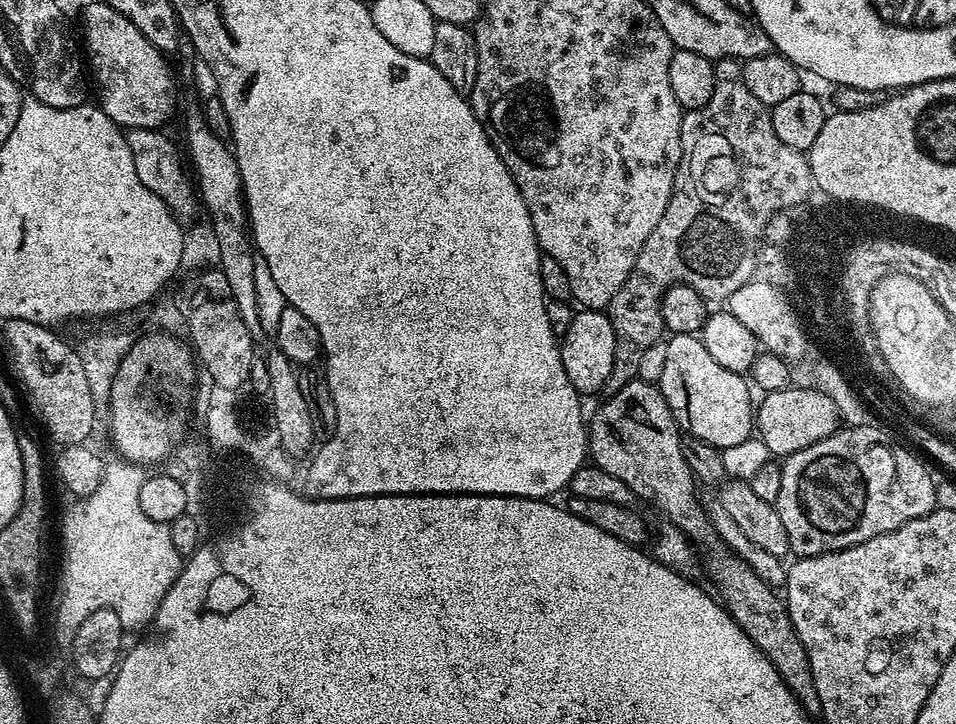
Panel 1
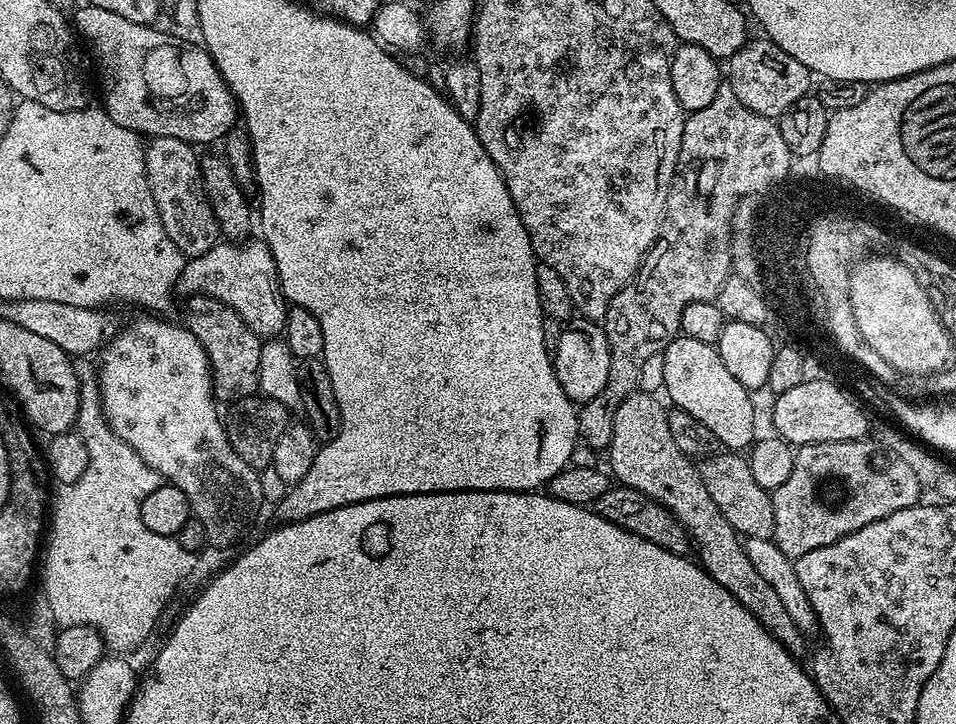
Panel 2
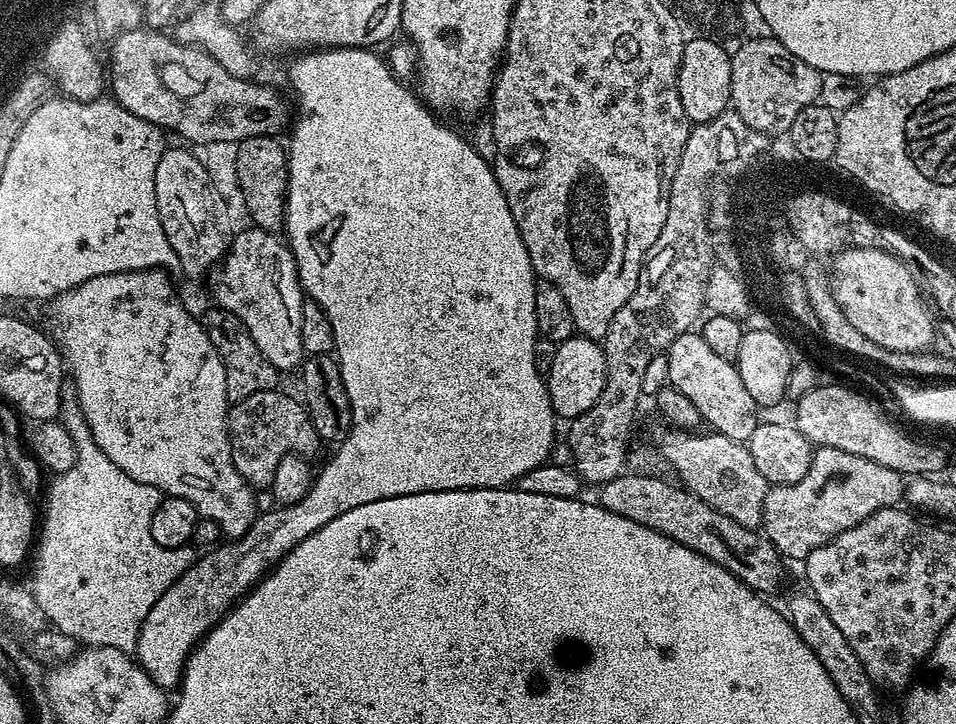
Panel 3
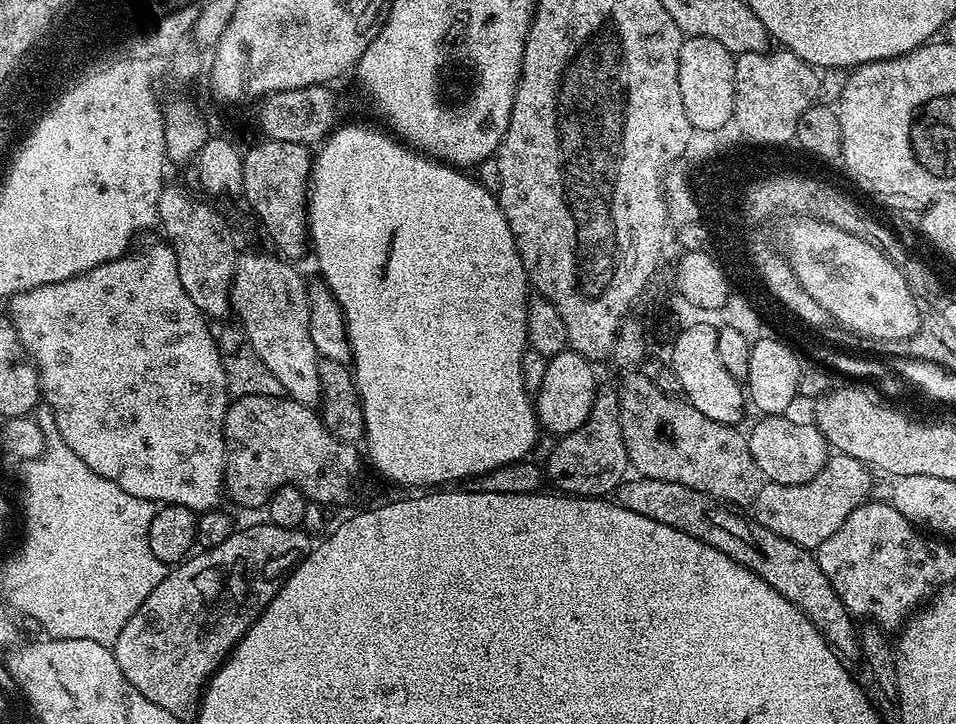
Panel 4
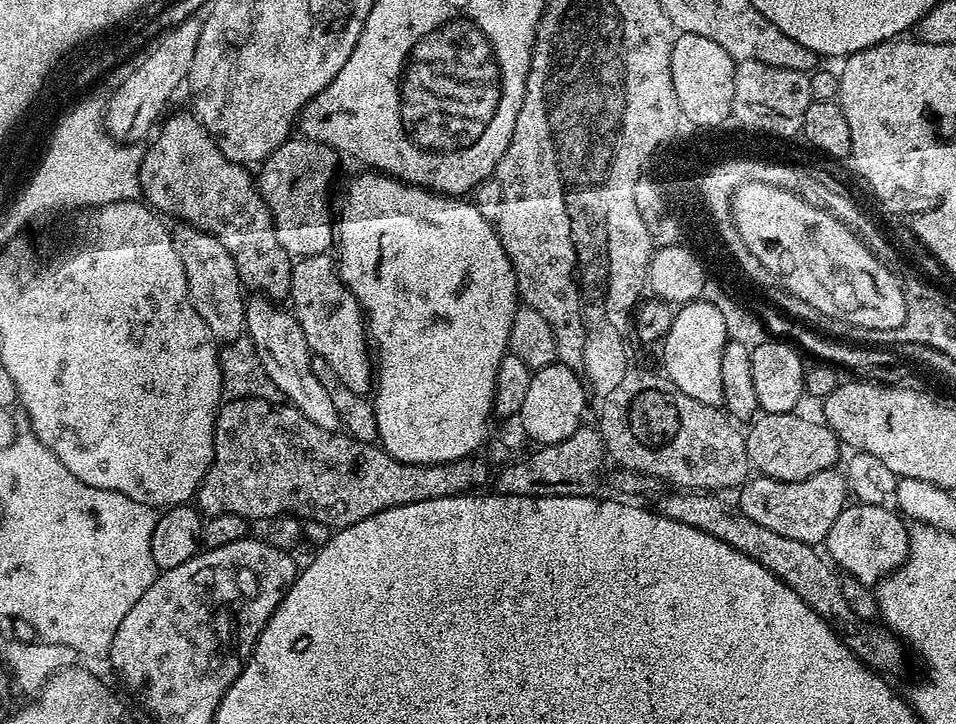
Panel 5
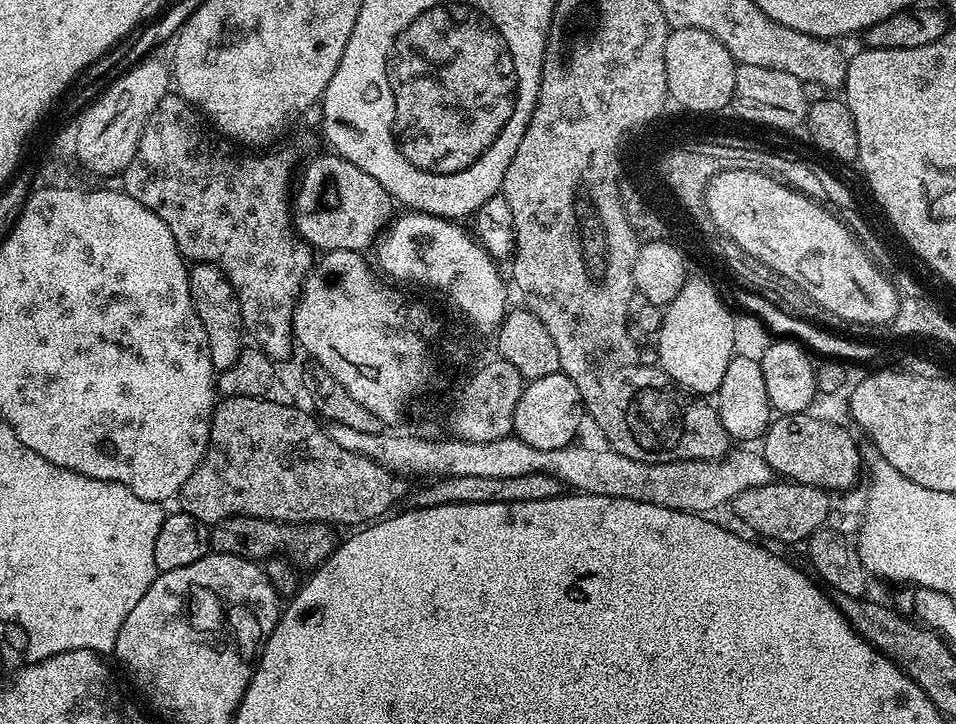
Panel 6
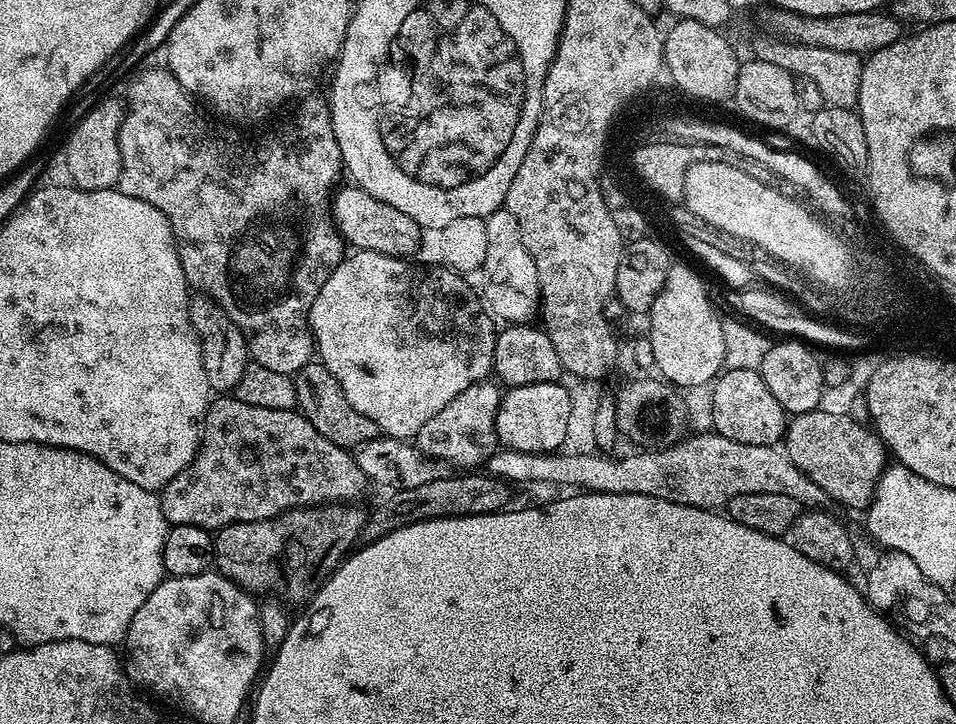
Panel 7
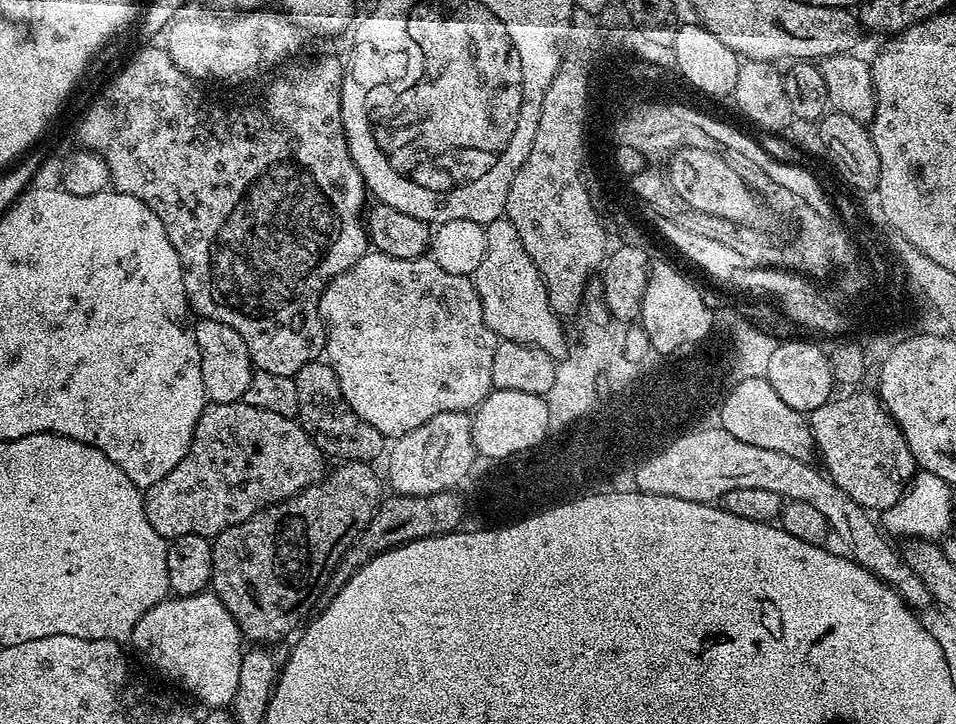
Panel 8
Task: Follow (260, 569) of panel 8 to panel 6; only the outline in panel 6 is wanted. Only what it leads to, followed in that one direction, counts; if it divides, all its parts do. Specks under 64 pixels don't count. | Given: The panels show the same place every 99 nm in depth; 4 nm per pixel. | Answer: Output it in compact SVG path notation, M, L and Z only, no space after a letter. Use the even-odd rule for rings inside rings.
M231 516L211 525L210 548L214 552L229 552L257 562L264 562L283 554L289 561L292 559L294 563L312 570L323 564L336 551L338 539L336 540L332 532L335 531L326 524L281 524L279 520Z

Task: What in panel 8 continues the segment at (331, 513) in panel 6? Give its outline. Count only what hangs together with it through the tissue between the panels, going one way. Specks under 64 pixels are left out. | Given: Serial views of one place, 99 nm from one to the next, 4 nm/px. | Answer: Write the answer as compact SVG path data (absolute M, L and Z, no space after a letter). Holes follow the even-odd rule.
M239 400L229 404L208 402L198 418L198 426L194 426L186 458L182 458L166 478L154 482L154 486L144 492L146 518L150 518L150 526L169 542L186 534L215 538L222 530L238 526L238 522L246 522L246 518L271 504L282 502L315 484L325 475L324 463L324 453L295 419L282 418L282 414L273 414L271 410L258 410Z

